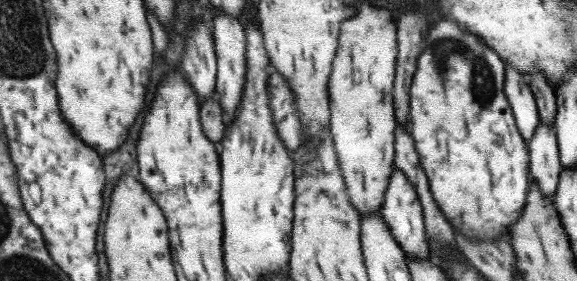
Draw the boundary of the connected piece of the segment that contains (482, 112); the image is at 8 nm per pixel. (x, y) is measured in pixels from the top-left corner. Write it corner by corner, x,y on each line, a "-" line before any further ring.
457,21
437,23
426,45
411,86
409,115
435,202
451,225
473,240
509,236
528,203
532,155
505,93
505,62

